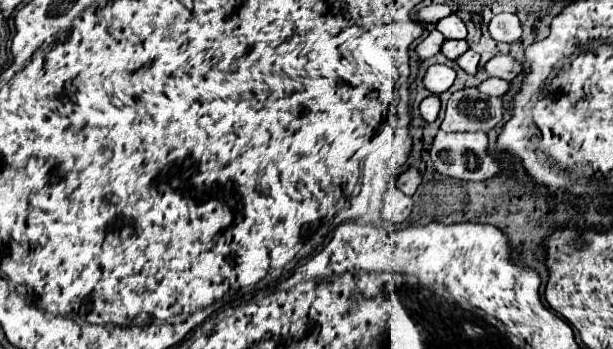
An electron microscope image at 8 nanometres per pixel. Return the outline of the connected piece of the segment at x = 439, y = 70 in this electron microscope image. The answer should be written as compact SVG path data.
M431 65L431 67L427 69L427 75L425 75L423 81L425 81L425 87L427 87L431 93L439 95L439 93L447 91L447 89L453 85L453 81L455 81L455 71L453 71L451 67L447 67L447 65Z

